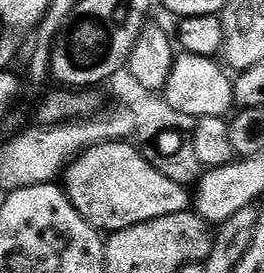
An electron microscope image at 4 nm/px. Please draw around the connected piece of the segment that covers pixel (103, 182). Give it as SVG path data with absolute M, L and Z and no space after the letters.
M116 140L91 146L80 156L76 156L63 173L65 197L75 206L75 210L79 210L79 214L90 226L105 234L127 230L127 226L151 222L155 218L188 212L191 208L190 189L179 182L171 182L167 174L155 170L148 155L144 156L139 149L132 148L131 145L132 143Z

